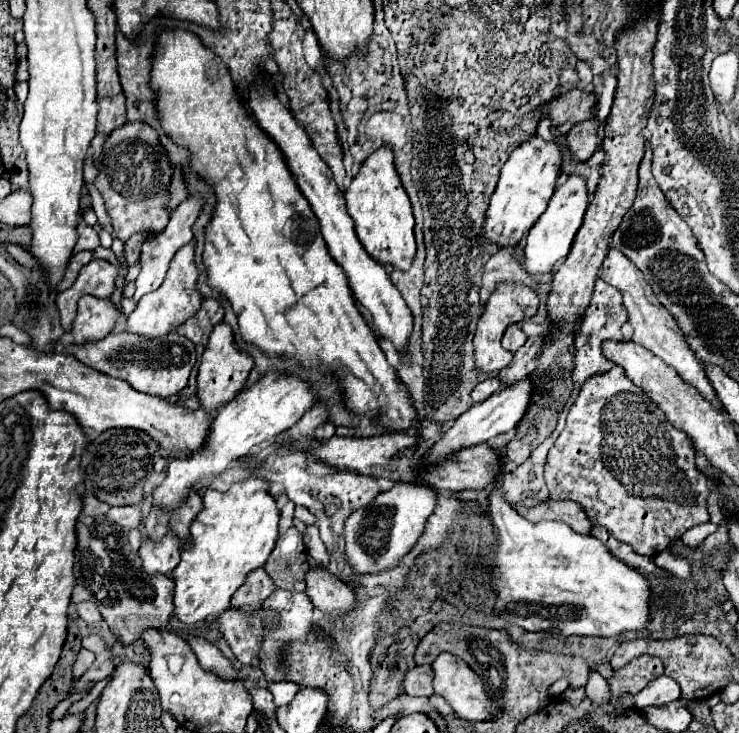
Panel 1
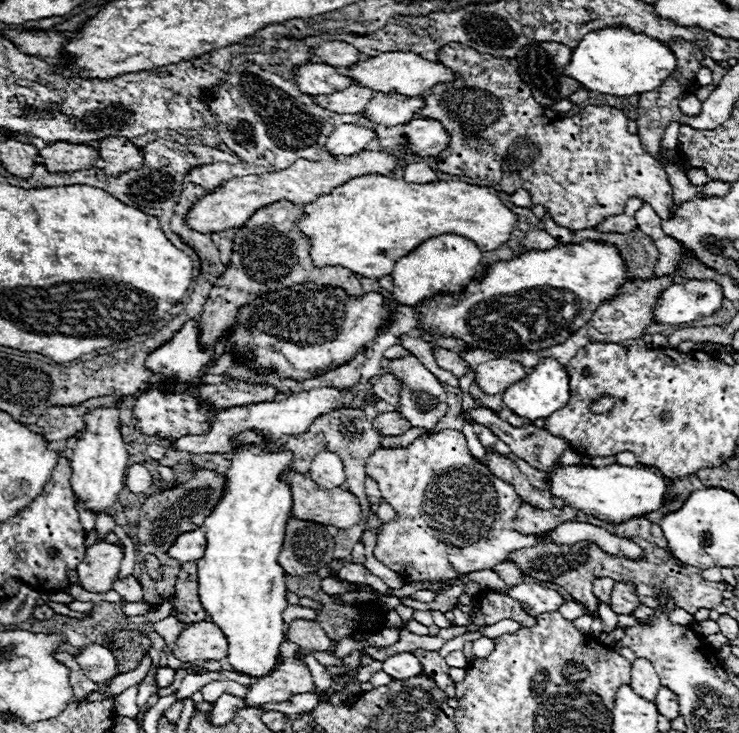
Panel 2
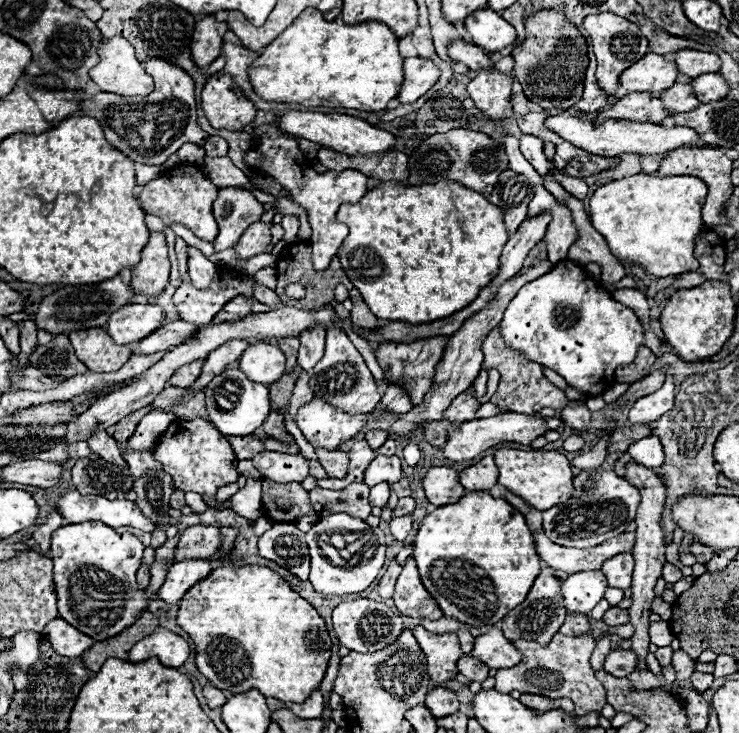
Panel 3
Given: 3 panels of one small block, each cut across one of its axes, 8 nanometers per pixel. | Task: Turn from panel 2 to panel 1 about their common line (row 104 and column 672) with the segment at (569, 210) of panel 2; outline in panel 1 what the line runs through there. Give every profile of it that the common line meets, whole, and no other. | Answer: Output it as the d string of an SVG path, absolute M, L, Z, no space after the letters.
M614 366L604 376L590 378L580 388L568 412L566 428L548 454L544 476L552 500L578 502L592 524L604 526L614 538L630 544L634 552L662 552L668 542L678 538L678 532L708 522L706 498L710 486L696 468L690 438L668 422L666 414L626 378L620 366Z

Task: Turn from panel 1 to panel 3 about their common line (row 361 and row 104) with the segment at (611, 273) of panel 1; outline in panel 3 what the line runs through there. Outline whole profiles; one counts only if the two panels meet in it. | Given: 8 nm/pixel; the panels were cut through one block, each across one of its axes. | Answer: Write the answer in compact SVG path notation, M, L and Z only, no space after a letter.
M674 84L672 88L668 88L660 94L660 100L662 100L664 108L672 114L690 112L700 104L698 98L692 94L692 88L688 84Z

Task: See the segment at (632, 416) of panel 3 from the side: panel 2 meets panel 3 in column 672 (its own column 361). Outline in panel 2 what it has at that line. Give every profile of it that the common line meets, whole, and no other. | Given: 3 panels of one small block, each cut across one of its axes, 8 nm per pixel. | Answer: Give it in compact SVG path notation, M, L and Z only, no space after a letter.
M370 358L366 360L364 368L362 368L362 382L350 390L334 390L334 388L314 388L308 392L300 392L300 394L292 394L288 398L282 400L274 400L274 402L258 402L258 404L248 404L248 406L234 406L234 408L226 408L220 410L214 420L212 420L212 428L208 434L186 434L178 440L170 440L166 442L168 448L172 450L182 450L182 452L190 452L190 454L216 454L216 452L230 452L232 444L230 440L234 438L234 434L242 432L242 430L254 430L254 432L262 432L266 434L268 440L276 442L278 438L282 438L284 434L302 434L306 432L306 428L310 426L310 422L314 418L318 418L318 414L326 414L336 410L338 406L362 406L364 398L370 396L372 392L372 378L378 374L378 366L380 362Z

